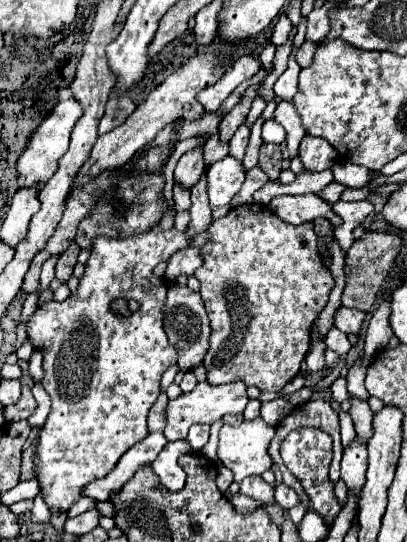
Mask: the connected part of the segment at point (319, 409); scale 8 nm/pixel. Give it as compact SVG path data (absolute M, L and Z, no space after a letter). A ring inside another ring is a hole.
M309 400L297 408L293 408L275 428L275 436L269 444L269 456L271 460L281 468L283 472L283 482L287 486L291 486L301 502L309 508L309 498L305 496L305 490L301 486L301 482L287 470L287 466L281 462L279 458L279 446L281 442L285 440L285 436L291 432L291 430L297 430L297 428L303 428L303 426L311 426L311 428L319 428L323 430L325 434L329 434L333 438L333 460L331 460L331 480L337 482L339 480L339 462L341 462L341 438L339 438L339 416L337 412L331 410L329 402L327 400Z

